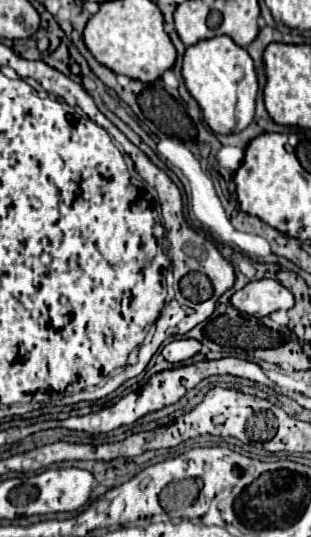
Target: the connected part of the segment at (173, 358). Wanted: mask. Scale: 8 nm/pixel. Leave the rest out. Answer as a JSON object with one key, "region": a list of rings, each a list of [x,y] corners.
{"region":[[[175,339],[163,347],[163,357],[169,363],[183,363],[201,351],[201,343],[195,339]]]}

